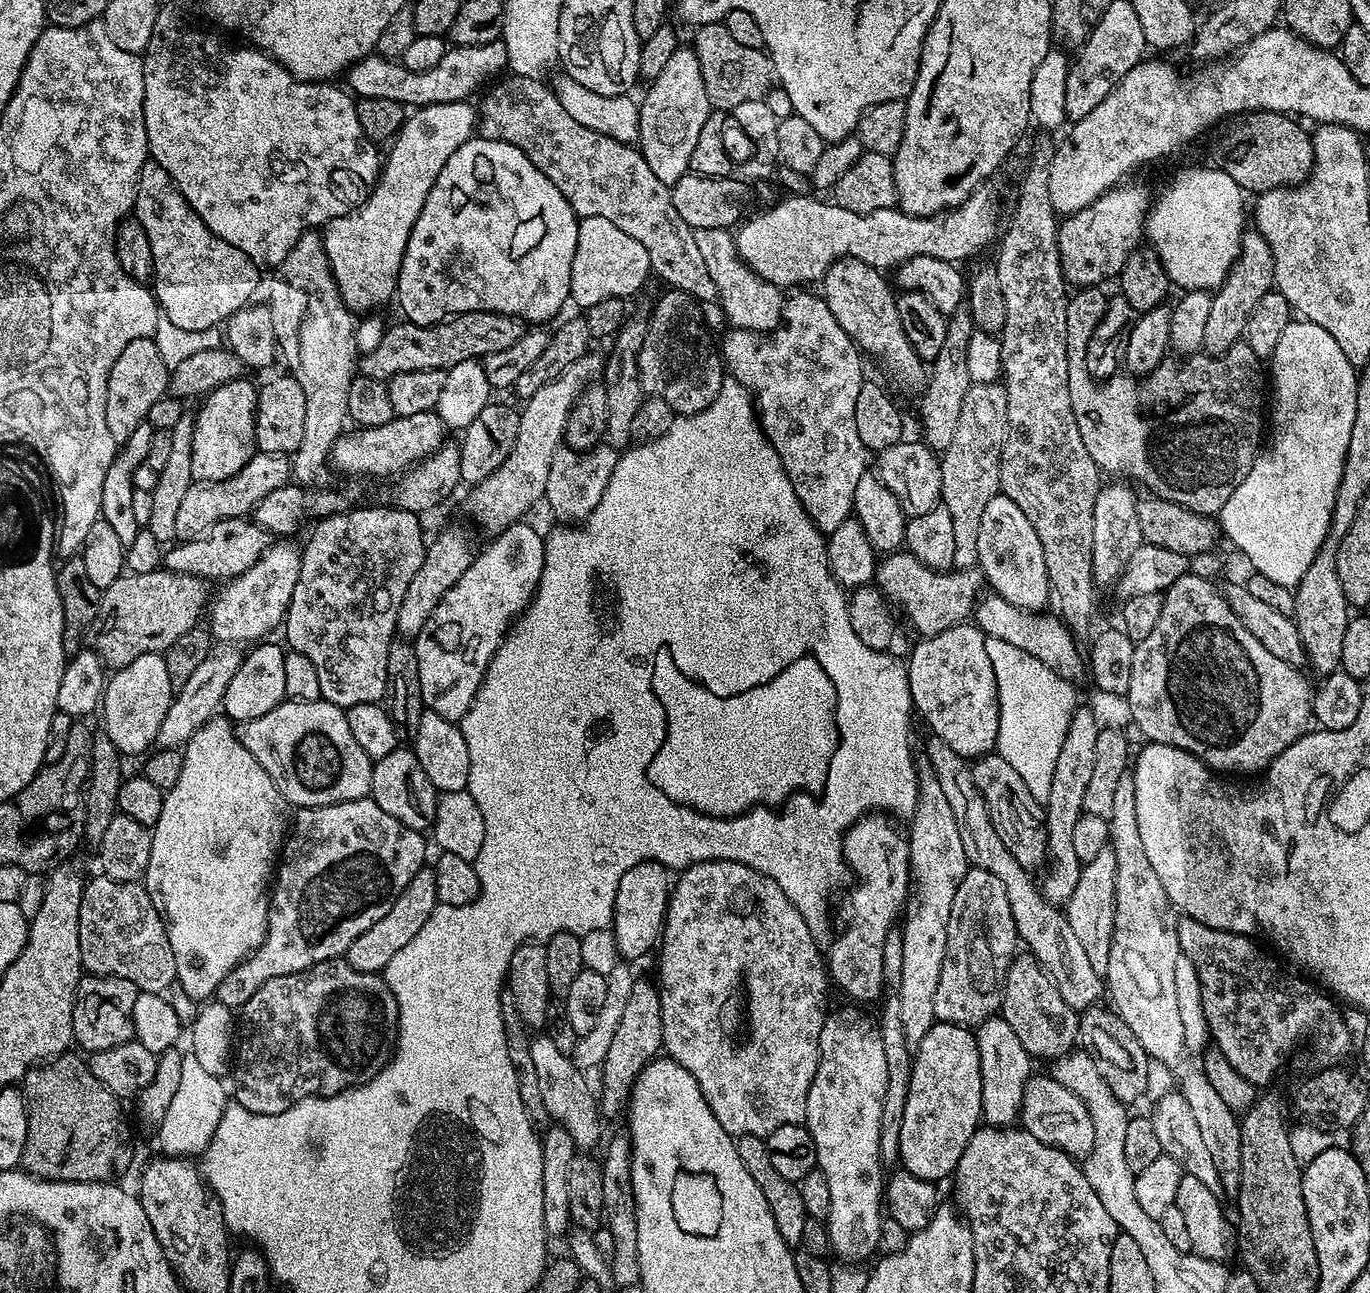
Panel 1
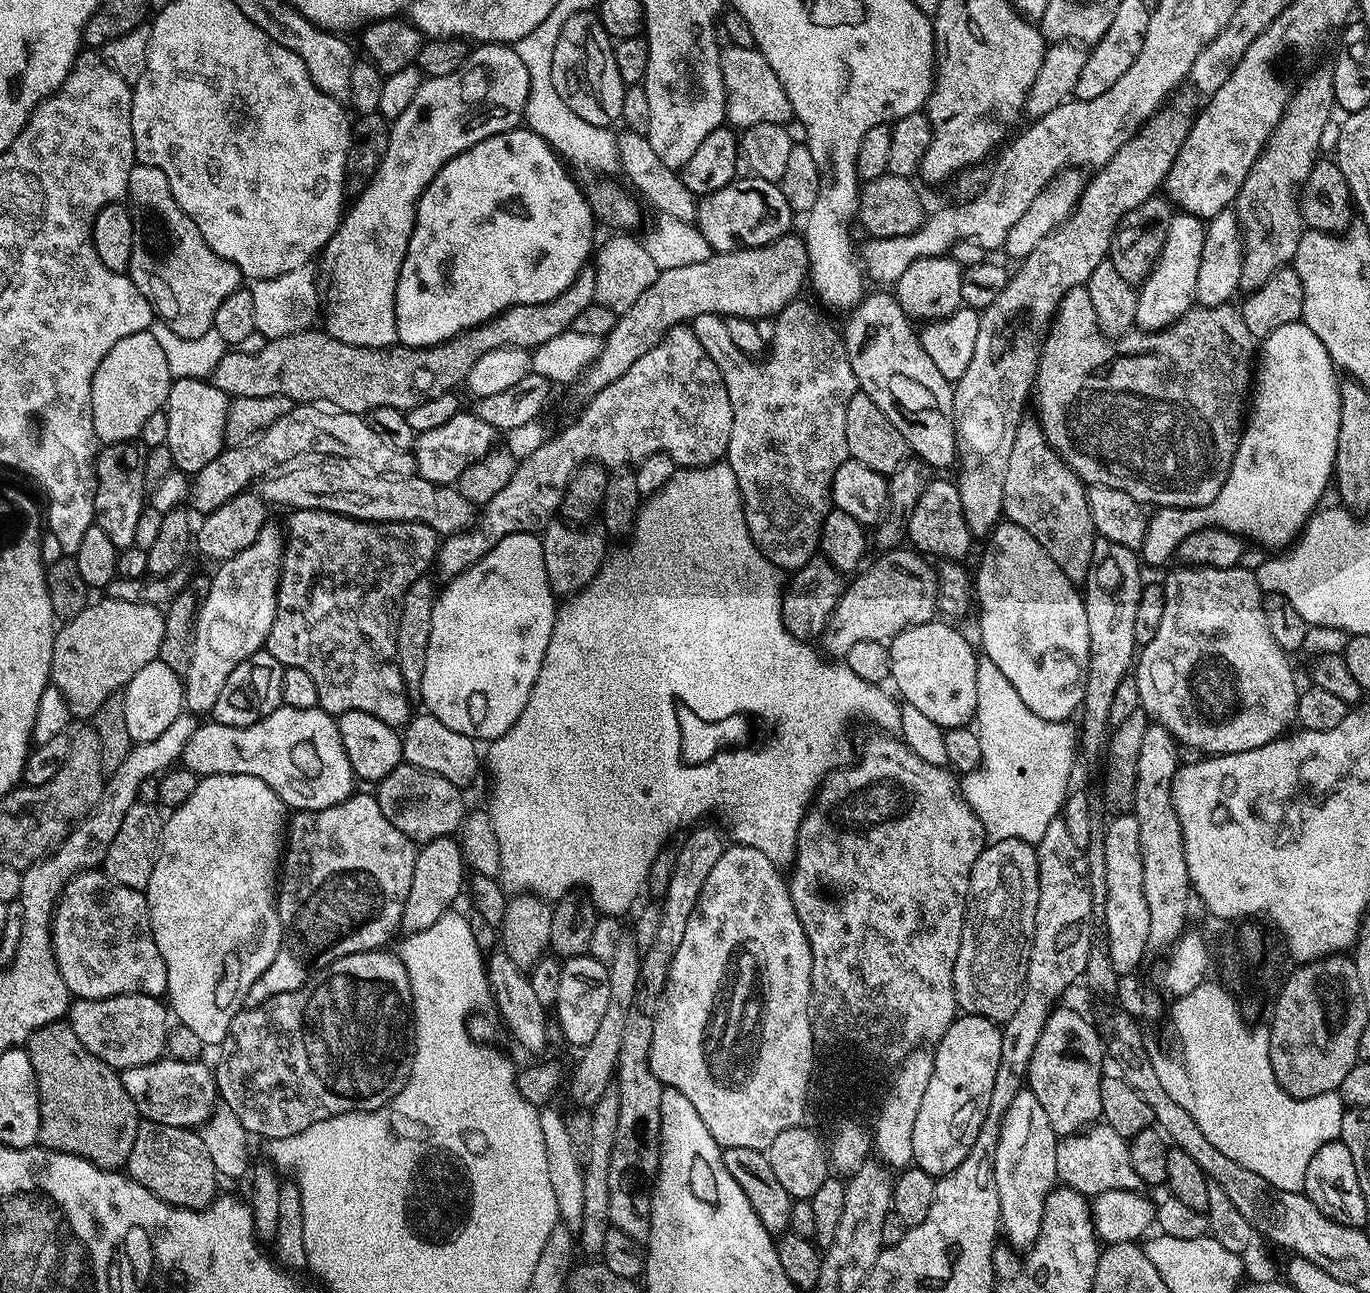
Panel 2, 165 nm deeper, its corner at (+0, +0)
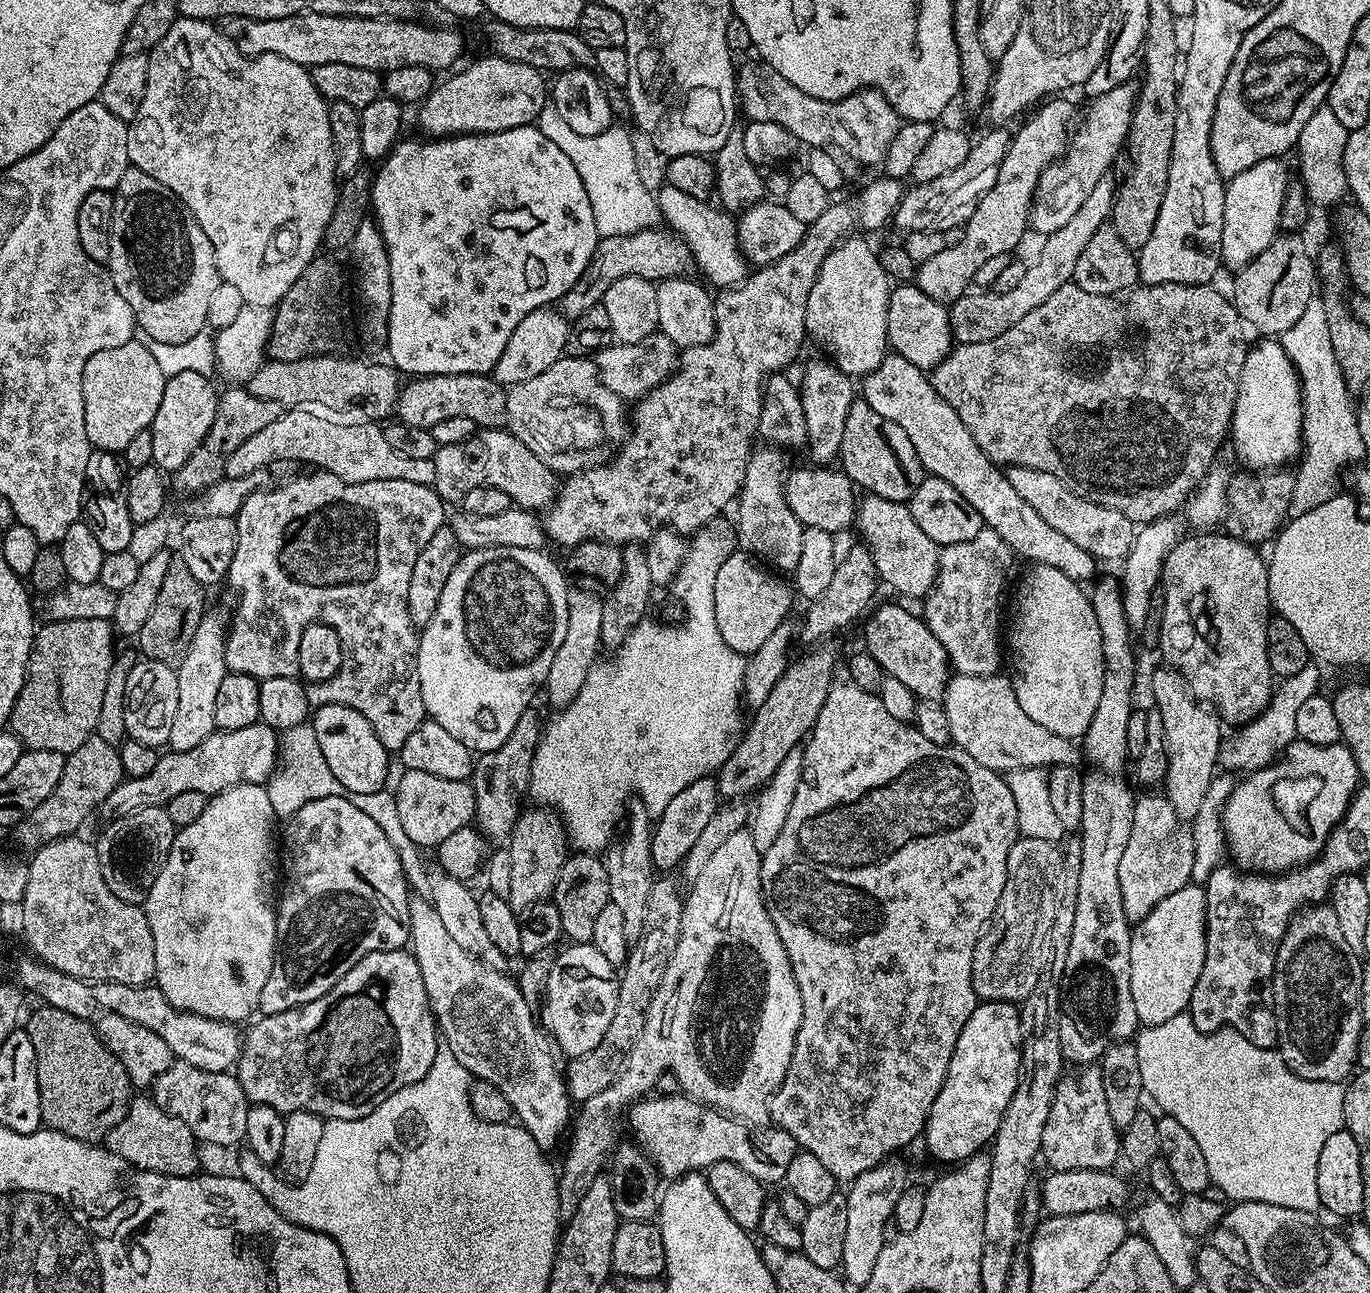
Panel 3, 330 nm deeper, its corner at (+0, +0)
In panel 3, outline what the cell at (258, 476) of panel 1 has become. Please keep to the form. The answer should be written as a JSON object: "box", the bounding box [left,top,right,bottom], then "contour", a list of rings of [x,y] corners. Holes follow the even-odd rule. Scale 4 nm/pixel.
{"box":[224,406,434,485],"contour":[[[300,406],[281,411],[274,422],[269,422],[258,434],[246,438],[234,454],[230,454],[224,462],[225,477],[244,478],[259,468],[275,466],[279,460],[301,460],[304,466],[315,466],[317,469],[334,474],[351,484],[358,482],[374,482],[375,480],[405,480],[406,482],[422,482],[434,485],[434,462],[426,458],[406,458],[406,454],[398,454],[390,442],[386,442],[384,428],[376,422],[355,422],[356,424],[343,424],[342,421],[330,420],[324,416],[318,416],[311,409]]]}

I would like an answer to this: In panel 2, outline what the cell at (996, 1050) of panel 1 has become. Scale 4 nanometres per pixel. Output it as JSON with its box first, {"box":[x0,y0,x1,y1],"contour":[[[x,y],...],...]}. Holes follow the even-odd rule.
{"box":[994,1090,1058,1250],"contour":[[[1021,1090],[1002,1118],[994,1158],[994,1182],[998,1186],[1002,1232],[1008,1235],[1007,1243],[1013,1249],[1027,1250],[1038,1238],[1046,1198],[1058,1184],[1057,1143],[1056,1131],[1050,1126],[1050,1118],[1046,1118],[1046,1110],[1042,1110],[1042,1102],[1034,1098],[1031,1090]]]}

